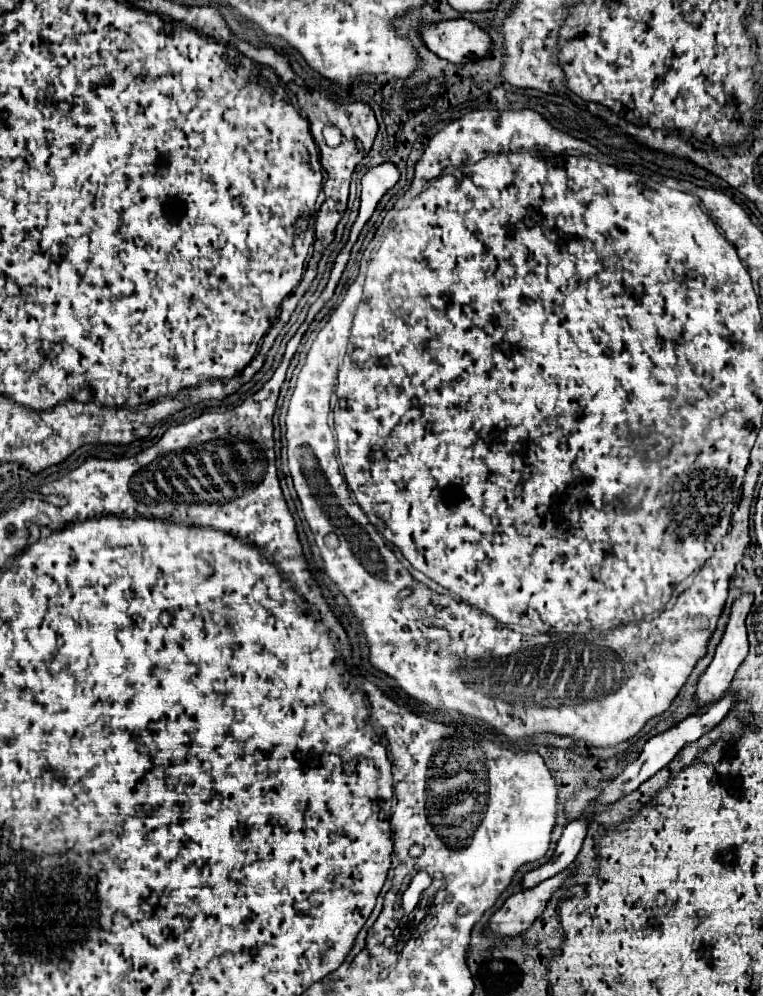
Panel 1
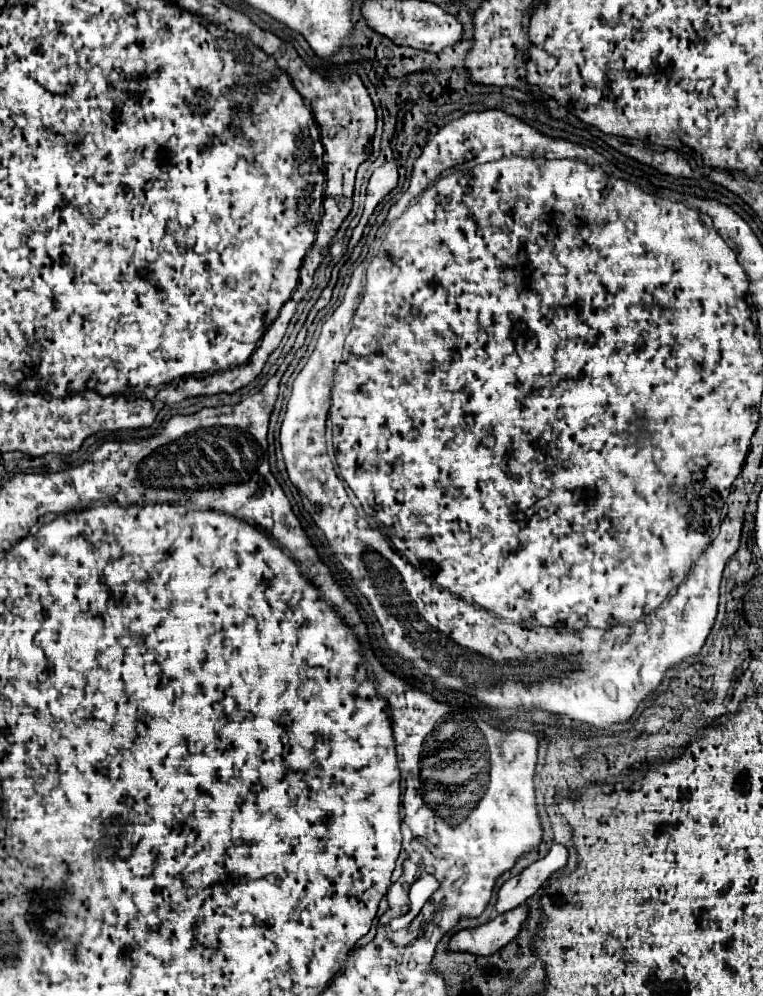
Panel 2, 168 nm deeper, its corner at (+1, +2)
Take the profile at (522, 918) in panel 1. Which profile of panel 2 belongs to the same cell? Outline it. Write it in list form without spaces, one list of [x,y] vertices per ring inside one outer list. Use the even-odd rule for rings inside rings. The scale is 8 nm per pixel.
[[[519,906],[515,910],[509,910],[505,914],[499,914],[497,918],[489,920],[483,926],[467,928],[457,932],[451,940],[447,950],[453,952],[467,952],[467,954],[479,954],[479,956],[491,956],[499,948],[507,946],[521,930],[521,924],[527,918],[527,908]]]

